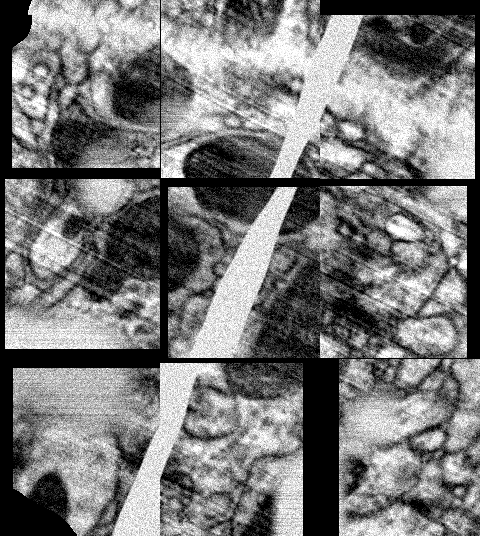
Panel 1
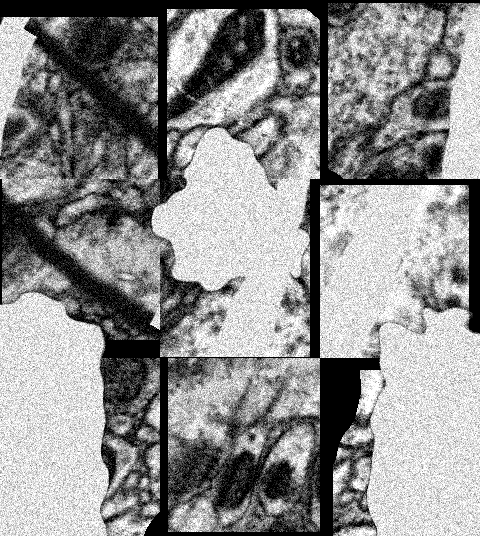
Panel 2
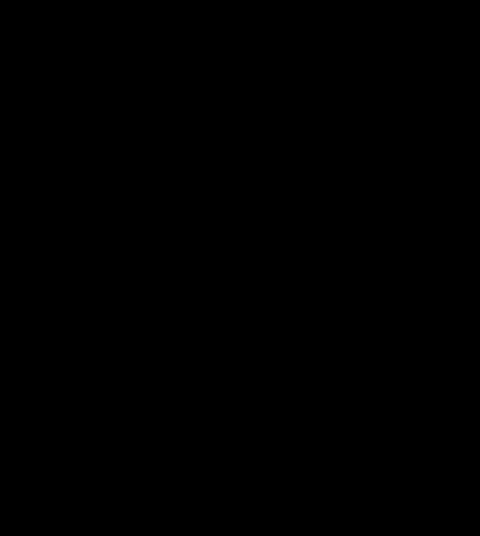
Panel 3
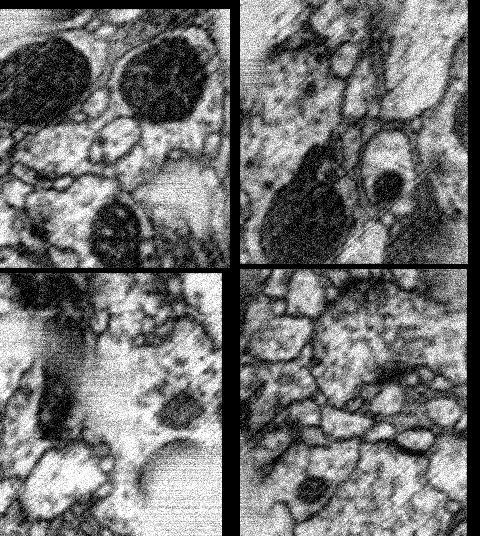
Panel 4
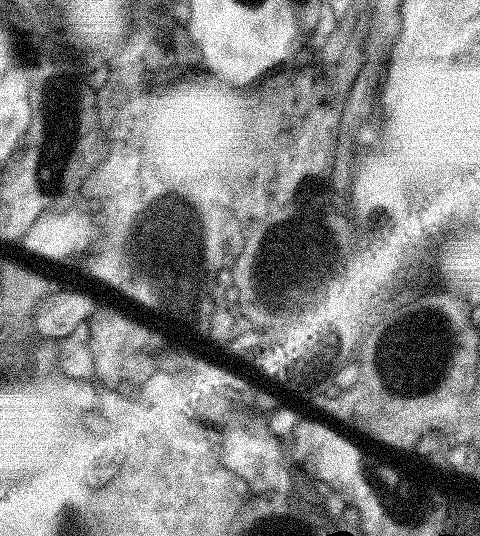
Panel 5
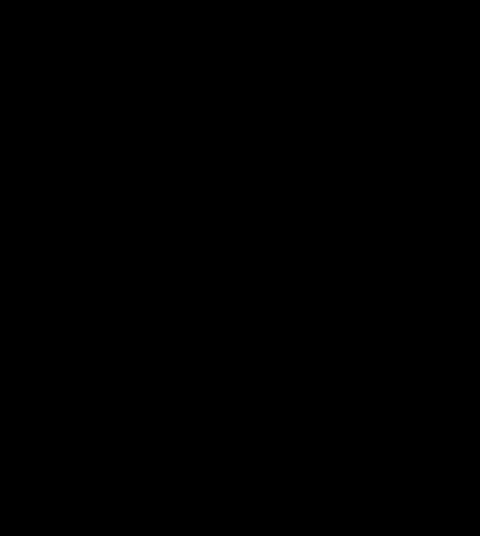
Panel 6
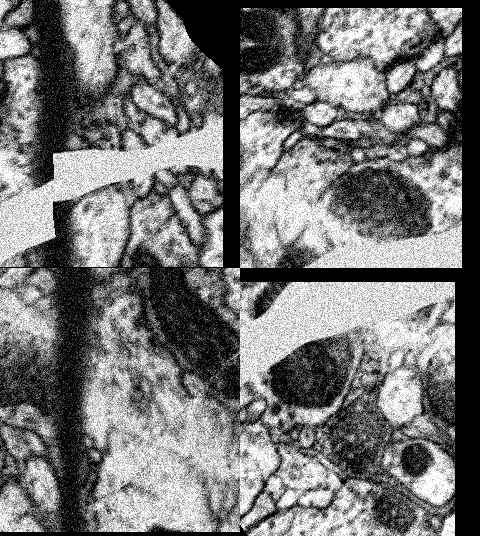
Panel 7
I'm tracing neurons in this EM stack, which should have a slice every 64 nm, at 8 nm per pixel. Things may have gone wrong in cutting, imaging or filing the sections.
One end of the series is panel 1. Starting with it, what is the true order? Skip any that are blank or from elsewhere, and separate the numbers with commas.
1, 5, 4, 7, 2

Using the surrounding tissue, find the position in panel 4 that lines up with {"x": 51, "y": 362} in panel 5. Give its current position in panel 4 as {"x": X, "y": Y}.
{"x": 277, "y": 385}

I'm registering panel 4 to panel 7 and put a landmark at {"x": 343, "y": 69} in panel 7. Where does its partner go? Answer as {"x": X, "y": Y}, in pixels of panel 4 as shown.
{"x": 451, "y": 483}

